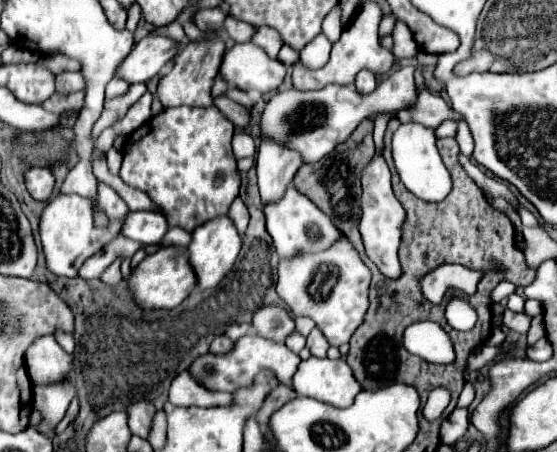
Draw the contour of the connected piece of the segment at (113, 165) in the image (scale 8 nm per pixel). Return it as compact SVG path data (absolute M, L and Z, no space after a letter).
M108 149L106 153L106 159L108 159L108 169L112 175L116 175L120 171L120 163L122 163L122 153L118 149Z

